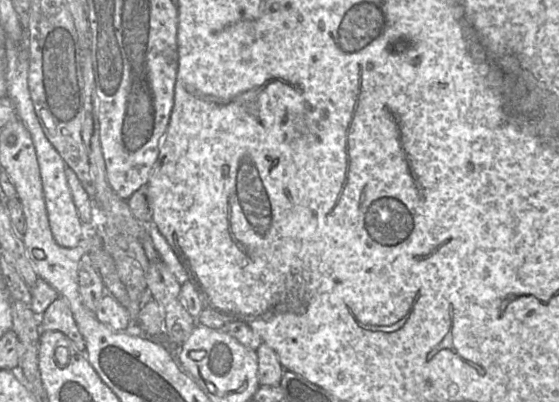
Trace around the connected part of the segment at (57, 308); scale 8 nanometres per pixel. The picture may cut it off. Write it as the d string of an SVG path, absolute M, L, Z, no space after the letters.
M59 297L39 317L40 330L59 331L74 342L79 351L85 352L86 344L80 333L67 301Z

